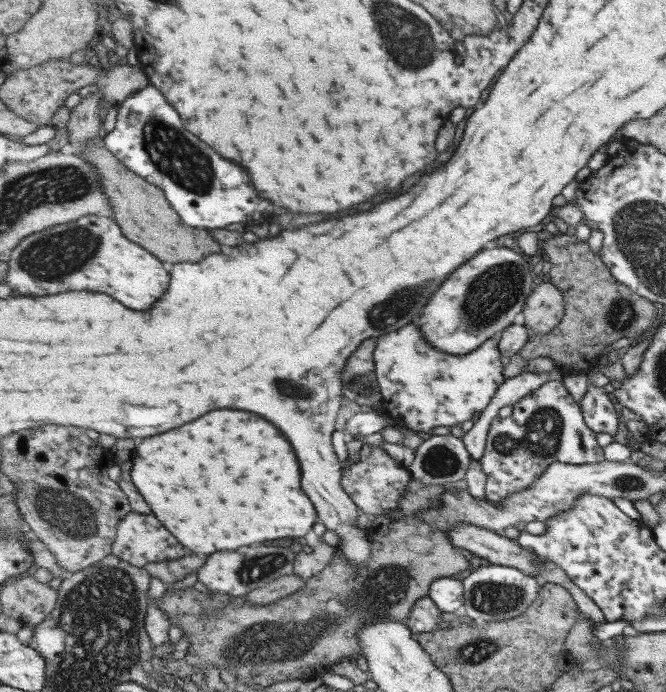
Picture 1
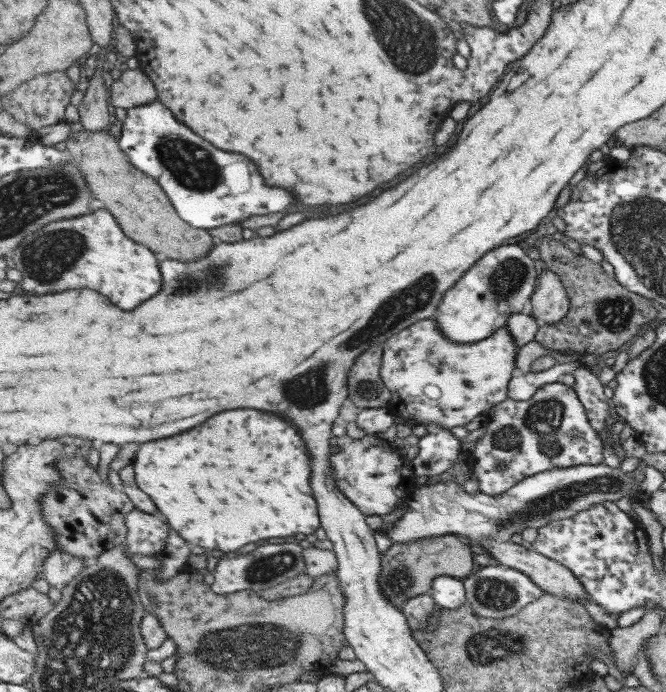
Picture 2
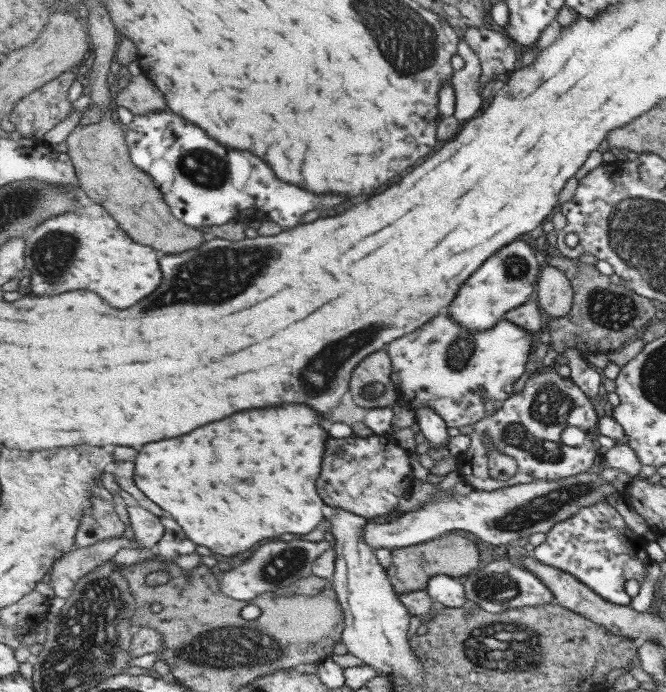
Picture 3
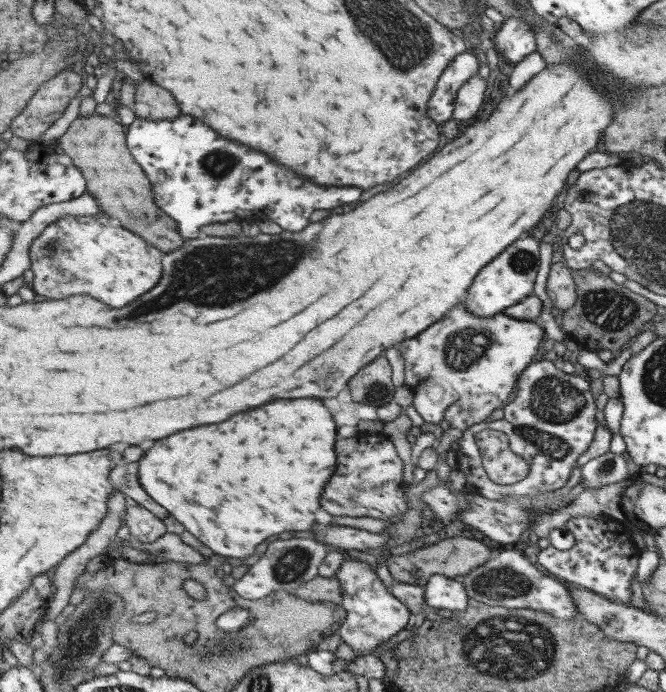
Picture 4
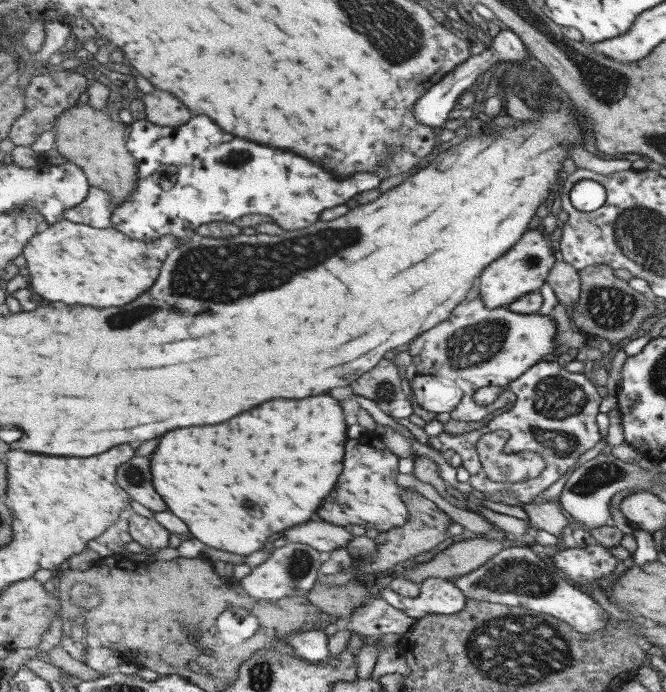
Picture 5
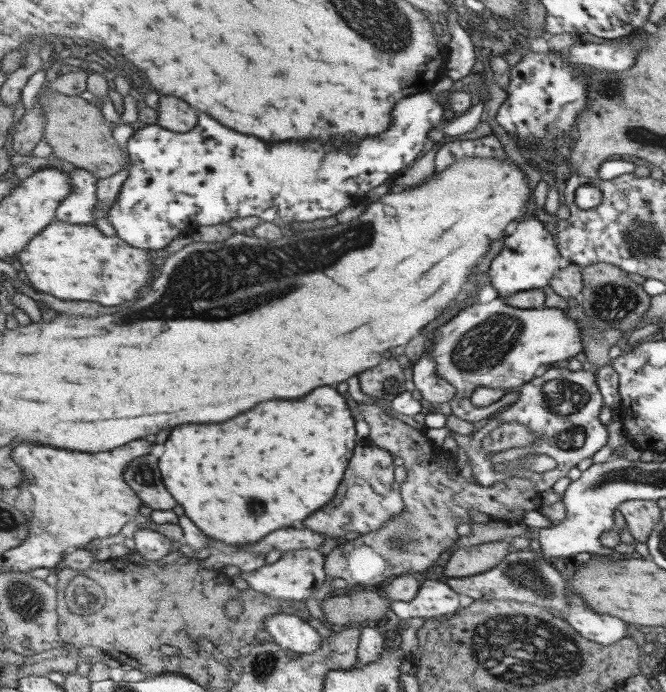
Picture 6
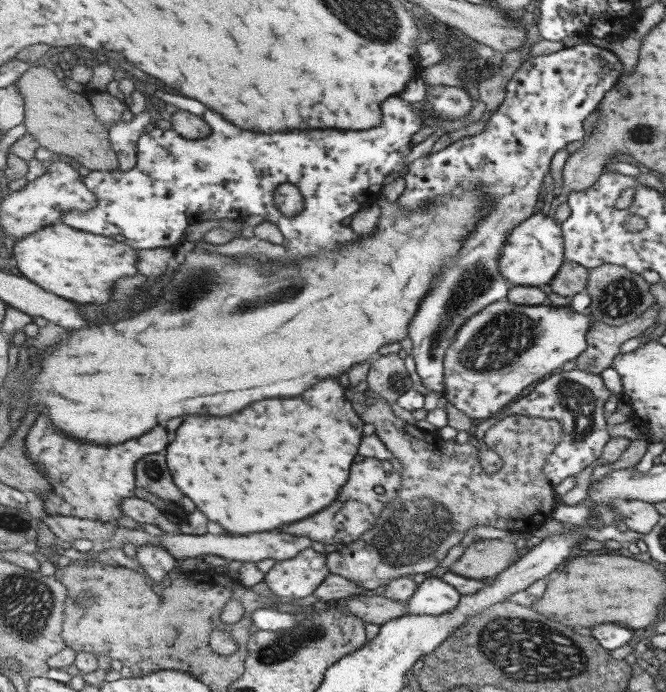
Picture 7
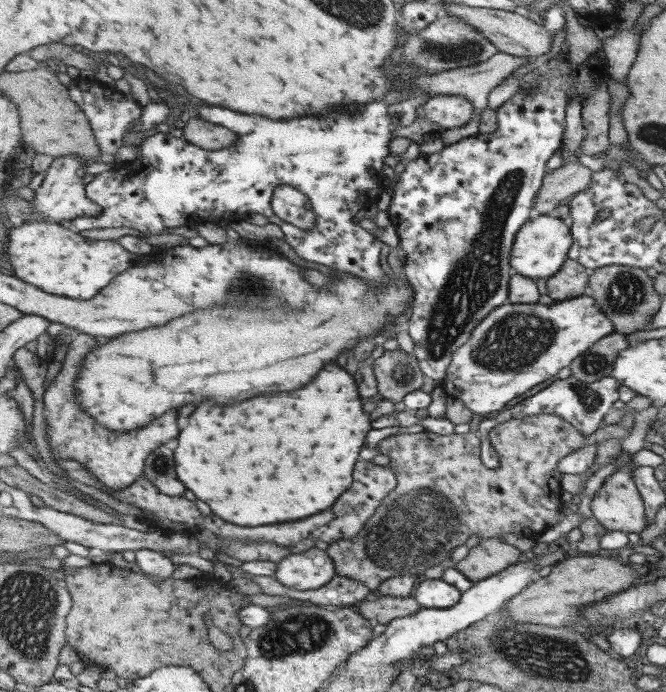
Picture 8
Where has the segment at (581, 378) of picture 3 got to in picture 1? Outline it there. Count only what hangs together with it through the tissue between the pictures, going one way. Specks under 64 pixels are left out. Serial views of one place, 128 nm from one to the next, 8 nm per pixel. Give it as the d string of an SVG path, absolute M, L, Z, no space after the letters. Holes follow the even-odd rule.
M589 382L580 405L589 428L595 433L607 433L617 438L619 428L623 427L623 421L619 421L619 412L613 405L612 395L605 392L603 387Z

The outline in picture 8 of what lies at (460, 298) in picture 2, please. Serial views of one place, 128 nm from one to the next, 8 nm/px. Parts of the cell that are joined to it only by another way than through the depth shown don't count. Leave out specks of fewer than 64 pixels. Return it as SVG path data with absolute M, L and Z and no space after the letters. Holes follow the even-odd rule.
M536 214L524 225L517 236L511 253L511 266L513 273L523 274L527 278L551 278L564 268L569 250L573 246L573 234L568 220L557 218L552 214Z

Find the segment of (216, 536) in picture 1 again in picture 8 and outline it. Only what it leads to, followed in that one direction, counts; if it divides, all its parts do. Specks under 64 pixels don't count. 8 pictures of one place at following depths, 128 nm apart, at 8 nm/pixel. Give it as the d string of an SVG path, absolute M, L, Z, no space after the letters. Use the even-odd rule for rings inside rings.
M325 366L321 378L305 390L289 394L261 396L237 406L213 406L205 402L181 432L179 448L175 450L175 466L179 480L207 502L217 516L239 526L265 526L291 522L313 516L331 508L337 498L353 484L353 470L359 452L376 422L363 412L360 391L353 376L339 366Z

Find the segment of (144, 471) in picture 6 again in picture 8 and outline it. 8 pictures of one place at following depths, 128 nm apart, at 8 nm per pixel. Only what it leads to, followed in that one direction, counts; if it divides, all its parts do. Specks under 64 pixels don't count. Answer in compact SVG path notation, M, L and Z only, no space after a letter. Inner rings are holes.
M161 446L161 450L155 450L145 462L143 476L153 482L153 485L161 492L169 496L181 496L185 492L183 482L177 478L175 472L175 460L173 460L173 448Z

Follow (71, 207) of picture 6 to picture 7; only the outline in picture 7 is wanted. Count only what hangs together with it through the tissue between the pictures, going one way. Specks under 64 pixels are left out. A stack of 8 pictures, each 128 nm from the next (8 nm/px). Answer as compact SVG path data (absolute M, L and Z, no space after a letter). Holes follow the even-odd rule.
M161 91L157 92L157 103L169 109L189 110L200 118L205 118L213 128L213 133L203 139L188 139L173 128L152 127L139 139L137 145L137 165L129 172L123 170L90 170L84 178L85 188L91 189L98 198L99 205L87 211L69 211L62 222L79 230L93 231L101 236L111 237L121 234L129 246L139 250L153 248L177 247L185 237L191 224L199 224L205 220L240 219L242 216L258 214L264 220L275 224L285 238L285 248L299 246L309 248L307 256L317 254L323 248L337 248L343 242L355 238L355 230L343 226L341 220L355 215L365 204L371 204L379 192L383 190L385 178L393 172L403 175L407 166L407 156L413 150L413 136L429 125L427 114L421 104L409 103L399 97L391 97L384 104L383 124L369 130L317 130L305 132L295 130L293 134L257 134L245 132L231 122L227 122L221 114L209 110L200 102ZM291 183L297 186L303 198L305 208L296 217L289 217L277 207L276 193L281 184Z

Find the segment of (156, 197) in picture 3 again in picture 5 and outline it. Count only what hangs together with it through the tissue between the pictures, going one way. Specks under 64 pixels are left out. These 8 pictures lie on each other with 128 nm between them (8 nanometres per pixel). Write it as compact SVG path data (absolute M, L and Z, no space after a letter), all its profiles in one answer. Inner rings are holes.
M86 103L61 114L53 129L57 129L59 154L85 171L91 187L109 192L113 196L114 208L139 188L139 166L128 149L129 125L112 120L105 110L92 108Z

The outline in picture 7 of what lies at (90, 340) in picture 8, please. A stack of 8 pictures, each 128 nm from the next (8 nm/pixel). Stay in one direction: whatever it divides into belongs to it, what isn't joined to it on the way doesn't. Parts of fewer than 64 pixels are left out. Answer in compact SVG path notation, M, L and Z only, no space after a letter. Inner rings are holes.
M39 418L39 420L37 420L37 424L31 428L29 436L26 437L26 457L32 461L35 468L37 468L37 470L47 478L46 480L50 484L51 488L49 492L46 492L45 495L37 495L42 497L44 502L44 511L46 514L49 514L49 516L73 516L83 519L99 520L99 522L109 522L109 524L117 525L117 520L125 516L125 514L123 514L123 508L121 508L123 500L125 500L125 498L136 497L136 489L139 487L136 483L137 462L140 462L141 458L145 457L145 454L157 454L157 452L163 452L163 450L167 448L167 444L169 444L169 436L167 436L167 430L165 430L165 428L161 428L161 426L159 426L157 430L153 430L151 434L147 434L145 438L137 438L137 440L133 440L133 442L125 442L125 446L105 448L105 446L83 444L83 442L77 442L77 440L73 440L73 438L65 438L63 434L59 434L59 432L53 428L53 424L49 422L49 418Z

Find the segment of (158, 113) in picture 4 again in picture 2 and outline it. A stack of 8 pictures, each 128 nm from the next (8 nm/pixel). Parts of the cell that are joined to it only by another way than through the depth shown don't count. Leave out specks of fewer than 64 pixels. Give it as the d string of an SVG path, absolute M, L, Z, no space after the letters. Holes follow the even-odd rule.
M139 67L123 70L119 74L112 73L110 92L113 107L126 110L157 101L155 84L149 80L145 72L139 70Z

